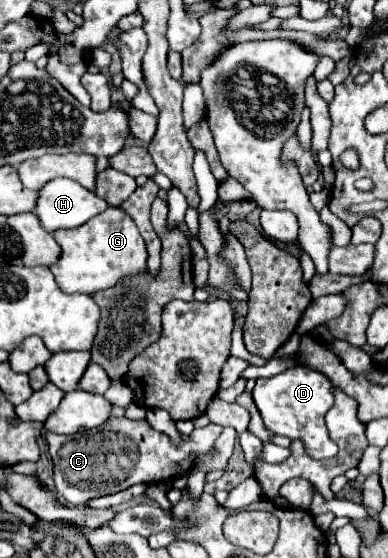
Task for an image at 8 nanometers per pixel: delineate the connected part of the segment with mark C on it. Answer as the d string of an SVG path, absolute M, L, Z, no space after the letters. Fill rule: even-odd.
M111 417L101 427L77 431L73 435L45 433L45 439L49 443L53 481L61 501L69 507L81 507L87 505L89 499L119 493L135 483L161 483L187 473L203 453L213 449L221 429L221 425L209 423L203 429L195 429L179 447L175 447L167 435L153 431L147 421Z

